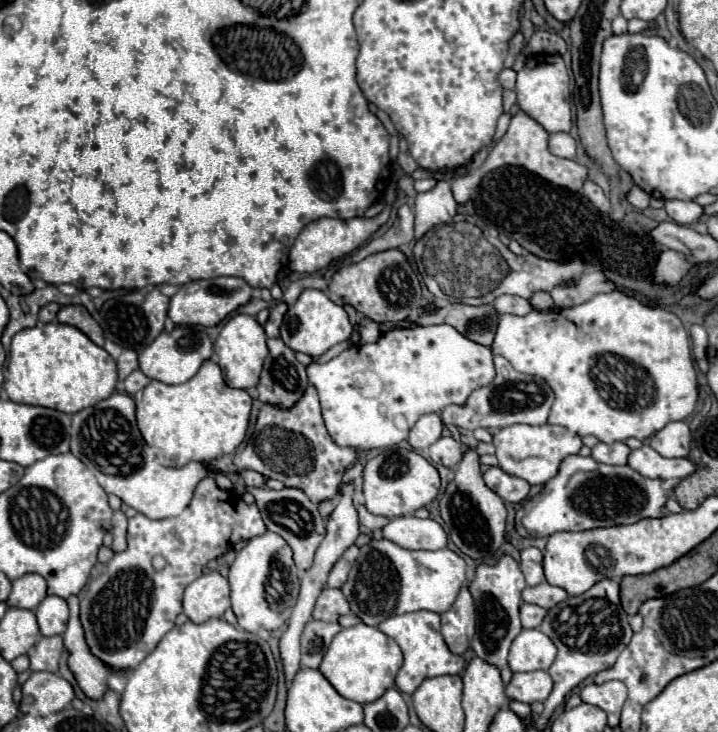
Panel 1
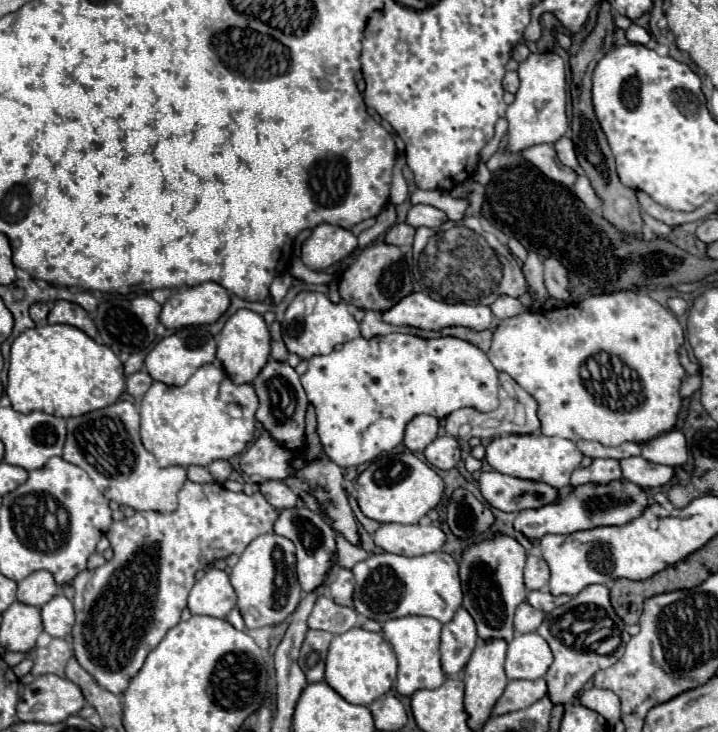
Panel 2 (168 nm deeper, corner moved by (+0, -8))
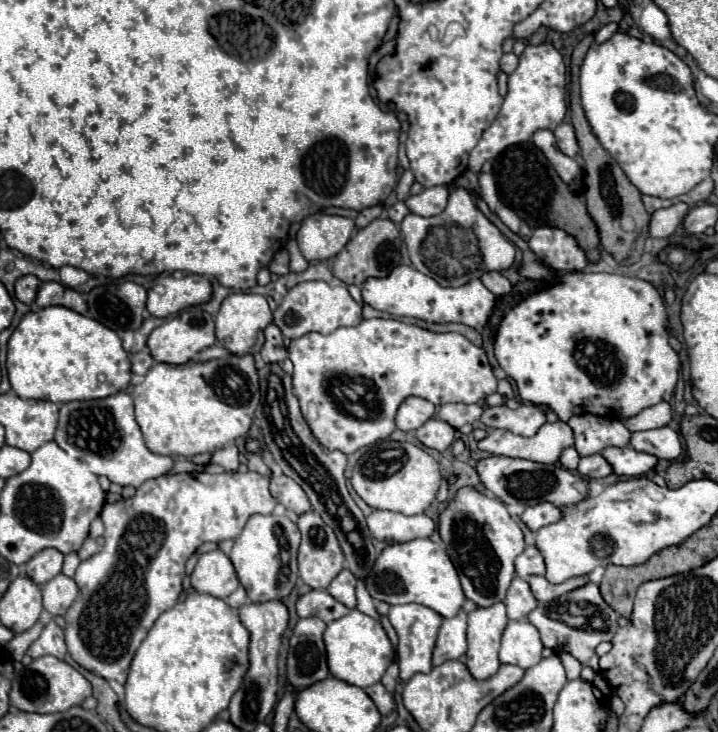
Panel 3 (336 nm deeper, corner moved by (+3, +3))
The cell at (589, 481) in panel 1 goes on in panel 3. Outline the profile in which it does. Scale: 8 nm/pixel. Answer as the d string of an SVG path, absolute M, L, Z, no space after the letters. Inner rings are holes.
M536 504L536 506L528 506L524 510L524 514L520 516L520 520L532 530L536 532L538 528L546 526L546 524L552 524L552 522L558 522L562 520L562 508L560 506L554 506L554 504Z

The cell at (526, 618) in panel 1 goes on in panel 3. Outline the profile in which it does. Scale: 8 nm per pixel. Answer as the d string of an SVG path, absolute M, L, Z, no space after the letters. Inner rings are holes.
M516 578L508 588L504 604L510 620L524 620L538 606L538 600L530 592L528 582L522 578Z

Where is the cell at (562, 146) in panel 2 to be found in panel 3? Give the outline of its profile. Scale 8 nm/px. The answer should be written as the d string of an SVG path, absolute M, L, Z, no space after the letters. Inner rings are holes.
M560 124L556 130L554 130L554 136L556 136L556 142L558 142L558 148L574 158L576 152L578 152L578 142L576 142L576 136L574 136L574 128L572 124Z

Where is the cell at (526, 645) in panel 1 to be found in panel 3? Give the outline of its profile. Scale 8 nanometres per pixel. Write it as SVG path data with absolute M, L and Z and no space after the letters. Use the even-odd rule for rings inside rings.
M512 620L508 622L502 634L500 646L500 662L516 664L520 668L532 668L542 660L542 642L538 630L528 620Z

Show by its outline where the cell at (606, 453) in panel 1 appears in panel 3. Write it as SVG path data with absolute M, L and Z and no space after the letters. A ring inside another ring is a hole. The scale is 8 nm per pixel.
M592 454L592 456L584 456L580 460L578 472L588 478L604 478L604 476L612 474L612 466L608 464L608 460L602 454Z

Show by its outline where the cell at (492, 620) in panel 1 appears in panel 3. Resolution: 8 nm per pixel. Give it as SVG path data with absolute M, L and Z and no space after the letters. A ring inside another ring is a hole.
M460 488L456 500L452 500L440 514L438 530L458 572L466 598L478 608L504 602L506 590L516 576L514 558L526 548L524 534L510 518L506 506L494 496L480 494L474 488Z

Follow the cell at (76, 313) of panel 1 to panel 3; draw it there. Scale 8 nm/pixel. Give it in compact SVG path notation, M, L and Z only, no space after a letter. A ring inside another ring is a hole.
M44 282L38 290L38 296L36 296L36 304L40 308L46 308L46 306L66 306L78 314L86 314L86 302L84 298L64 286L64 284L58 284L58 282Z

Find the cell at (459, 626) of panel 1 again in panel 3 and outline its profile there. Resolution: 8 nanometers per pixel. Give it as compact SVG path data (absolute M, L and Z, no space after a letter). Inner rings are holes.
M460 610L454 618L442 620L434 648L434 666L444 664L446 660L458 660L466 652L466 618L468 612Z

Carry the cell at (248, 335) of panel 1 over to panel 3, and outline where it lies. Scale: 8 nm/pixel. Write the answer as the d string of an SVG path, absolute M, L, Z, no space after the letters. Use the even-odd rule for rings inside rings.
M230 294L216 314L216 340L234 356L258 354L264 344L264 328L272 322L272 310L260 294Z

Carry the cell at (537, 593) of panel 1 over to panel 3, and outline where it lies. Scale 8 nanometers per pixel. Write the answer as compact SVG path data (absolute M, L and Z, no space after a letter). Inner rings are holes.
M530 576L528 584L530 584L530 590L536 596L536 600L550 602L550 600L554 600L554 598L582 586L582 578L572 578L572 580L566 580L562 584L550 584L544 576Z

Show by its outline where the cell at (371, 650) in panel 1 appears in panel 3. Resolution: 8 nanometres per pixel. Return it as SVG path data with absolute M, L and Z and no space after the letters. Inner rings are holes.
M350 610L350 614L346 614L344 618L330 622L324 632L324 644L326 644L330 674L358 688L368 688L372 684L378 684L392 658L392 644L382 624L376 618L362 614L360 610Z

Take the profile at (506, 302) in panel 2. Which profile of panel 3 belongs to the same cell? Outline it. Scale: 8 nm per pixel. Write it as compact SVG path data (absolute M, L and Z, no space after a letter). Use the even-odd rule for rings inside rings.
M486 272L486 274L482 276L482 284L484 284L490 292L494 292L496 296L504 296L504 294L508 294L508 292L512 290L512 284L510 284L500 272Z

